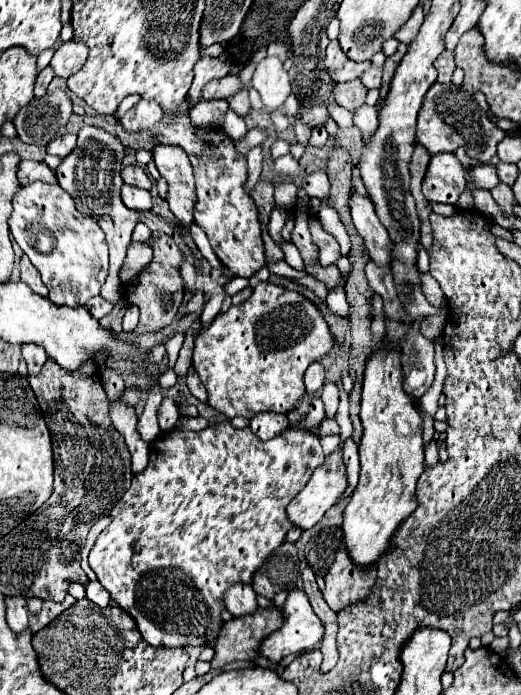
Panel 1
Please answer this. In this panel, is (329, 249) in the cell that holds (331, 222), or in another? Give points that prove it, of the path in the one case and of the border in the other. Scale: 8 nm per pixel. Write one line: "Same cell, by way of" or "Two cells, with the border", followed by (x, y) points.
Two cells, with the border (317, 215), (322, 227), (338, 242), (341, 255)

